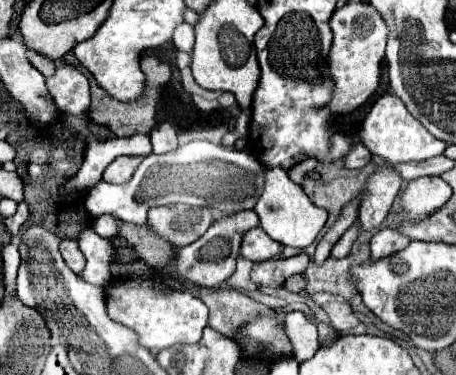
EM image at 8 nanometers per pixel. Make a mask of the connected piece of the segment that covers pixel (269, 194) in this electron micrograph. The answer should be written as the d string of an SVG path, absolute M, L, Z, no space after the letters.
M281 168L265 170L265 190L255 206L255 212L259 216L259 226L267 232L269 238L281 242L283 246L295 246L295 248L307 248L327 222L327 212L311 204L303 188L291 182L287 172Z

